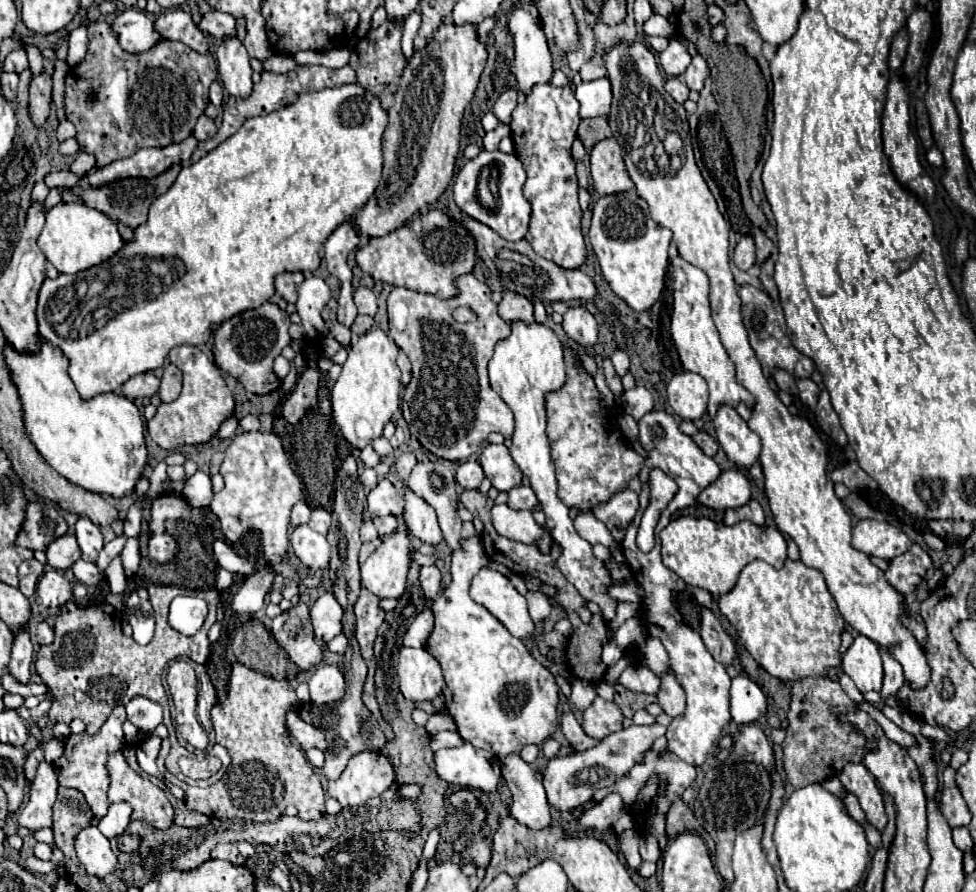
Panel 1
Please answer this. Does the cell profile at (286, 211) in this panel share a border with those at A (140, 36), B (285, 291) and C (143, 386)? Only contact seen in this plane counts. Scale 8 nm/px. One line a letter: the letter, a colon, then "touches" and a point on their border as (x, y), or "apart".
A: apart
B: touches (286, 271)
C: touches (134, 376)

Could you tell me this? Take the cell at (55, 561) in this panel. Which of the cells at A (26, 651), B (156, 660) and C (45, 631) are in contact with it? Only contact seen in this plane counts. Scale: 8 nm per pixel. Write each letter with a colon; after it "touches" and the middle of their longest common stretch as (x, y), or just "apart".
A: apart
B: apart
C: apart

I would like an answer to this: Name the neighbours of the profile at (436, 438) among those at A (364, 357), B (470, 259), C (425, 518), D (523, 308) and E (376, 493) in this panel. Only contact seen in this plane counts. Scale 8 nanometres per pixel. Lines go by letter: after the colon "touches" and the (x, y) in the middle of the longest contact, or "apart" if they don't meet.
A: touches (394, 340)
B: touches (434, 294)
C: apart
D: touches (500, 316)
E: apart

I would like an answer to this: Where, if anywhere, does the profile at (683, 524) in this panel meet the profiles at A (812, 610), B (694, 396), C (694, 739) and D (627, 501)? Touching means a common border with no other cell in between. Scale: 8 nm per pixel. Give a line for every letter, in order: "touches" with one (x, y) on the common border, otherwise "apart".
A: touches (747, 564)
B: apart
C: touches (666, 566)
D: apart

